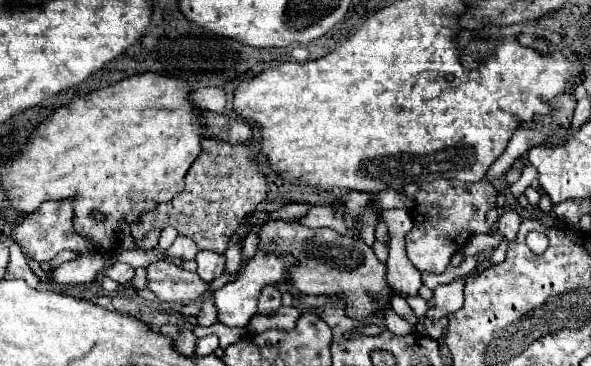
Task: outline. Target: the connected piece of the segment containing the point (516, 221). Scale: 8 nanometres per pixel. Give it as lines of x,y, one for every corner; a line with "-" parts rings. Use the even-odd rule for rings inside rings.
509,210
509,212
505,212
505,214
499,218
499,222
495,222
493,230
499,232
507,242
513,242
513,240
517,238
519,224
521,224
521,216
515,214
513,210

